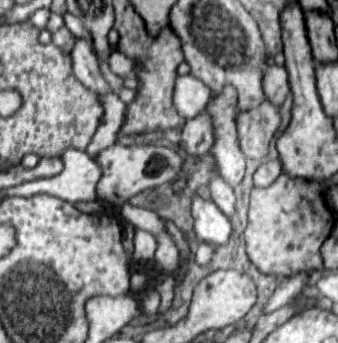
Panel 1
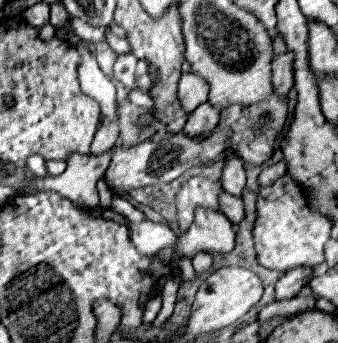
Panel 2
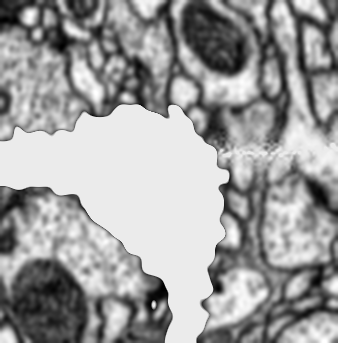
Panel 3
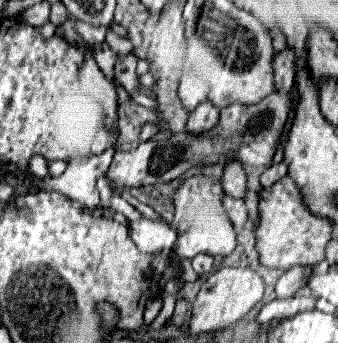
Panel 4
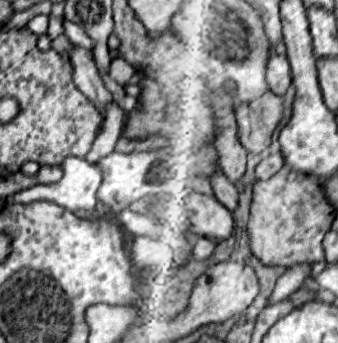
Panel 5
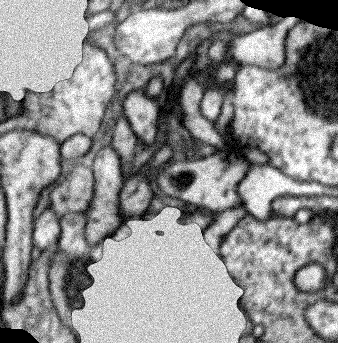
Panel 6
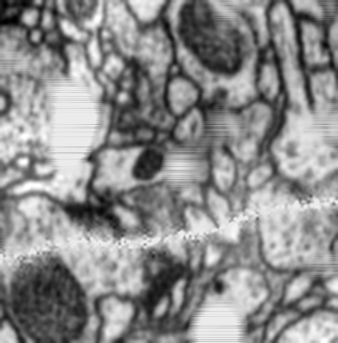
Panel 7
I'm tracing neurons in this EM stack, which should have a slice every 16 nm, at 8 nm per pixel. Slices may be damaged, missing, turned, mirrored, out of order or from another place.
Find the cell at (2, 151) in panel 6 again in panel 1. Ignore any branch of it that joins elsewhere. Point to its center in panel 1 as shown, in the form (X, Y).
(309, 150)

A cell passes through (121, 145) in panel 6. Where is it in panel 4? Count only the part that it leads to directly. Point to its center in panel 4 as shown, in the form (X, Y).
(235, 210)

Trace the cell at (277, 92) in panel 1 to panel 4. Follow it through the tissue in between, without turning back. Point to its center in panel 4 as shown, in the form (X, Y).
(286, 63)

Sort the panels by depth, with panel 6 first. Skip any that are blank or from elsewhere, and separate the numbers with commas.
6, 1, 5, 7, 3, 2, 4

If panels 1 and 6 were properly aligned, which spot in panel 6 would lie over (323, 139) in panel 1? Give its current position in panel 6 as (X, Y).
(12, 166)

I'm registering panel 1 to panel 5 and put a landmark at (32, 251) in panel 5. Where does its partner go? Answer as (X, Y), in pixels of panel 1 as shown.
(33, 244)

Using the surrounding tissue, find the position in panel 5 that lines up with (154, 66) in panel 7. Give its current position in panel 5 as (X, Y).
(165, 73)

